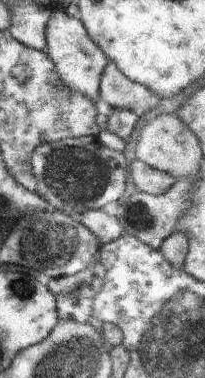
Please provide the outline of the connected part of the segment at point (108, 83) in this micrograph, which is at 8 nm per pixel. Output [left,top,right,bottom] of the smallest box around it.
[100,62,161,117]

